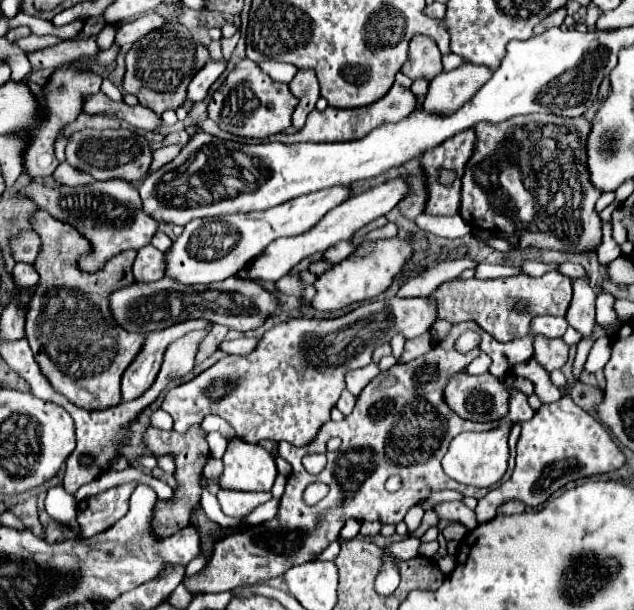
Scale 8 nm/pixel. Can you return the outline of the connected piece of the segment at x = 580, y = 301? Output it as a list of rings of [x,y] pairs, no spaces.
[[[588,274],[580,276],[578,280],[572,282],[574,296],[570,302],[570,308],[566,312],[566,322],[578,332],[582,339],[589,337],[594,332],[595,320],[595,302],[596,296],[588,284]]]

